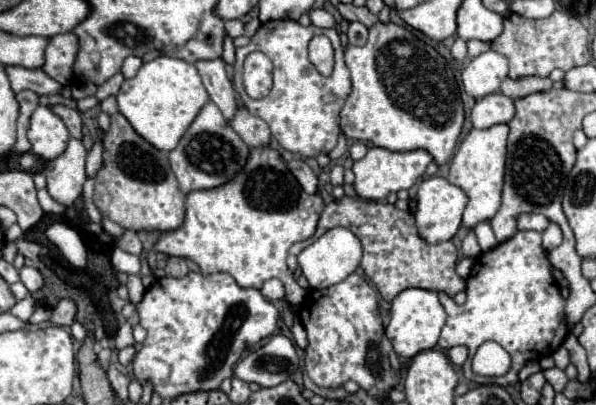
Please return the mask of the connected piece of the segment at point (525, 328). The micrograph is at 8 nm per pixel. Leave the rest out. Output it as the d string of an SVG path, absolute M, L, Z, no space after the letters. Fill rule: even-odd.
M519 231L495 249L481 253L467 279L467 303L445 307L447 323L439 337L439 347L449 349L453 345L465 345L469 357L463 365L463 375L479 385L515 385L519 371L527 361L539 361L541 357L559 349L569 335L569 323L565 319L565 299L553 277L551 263L541 247L541 235L537 231ZM485 341L497 341L511 355L513 365L505 377L481 377L471 371L471 357Z

